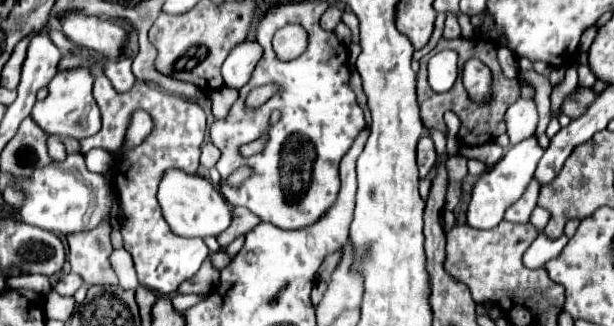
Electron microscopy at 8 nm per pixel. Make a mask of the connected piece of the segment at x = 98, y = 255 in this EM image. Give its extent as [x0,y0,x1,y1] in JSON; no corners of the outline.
[68,223,118,287]

